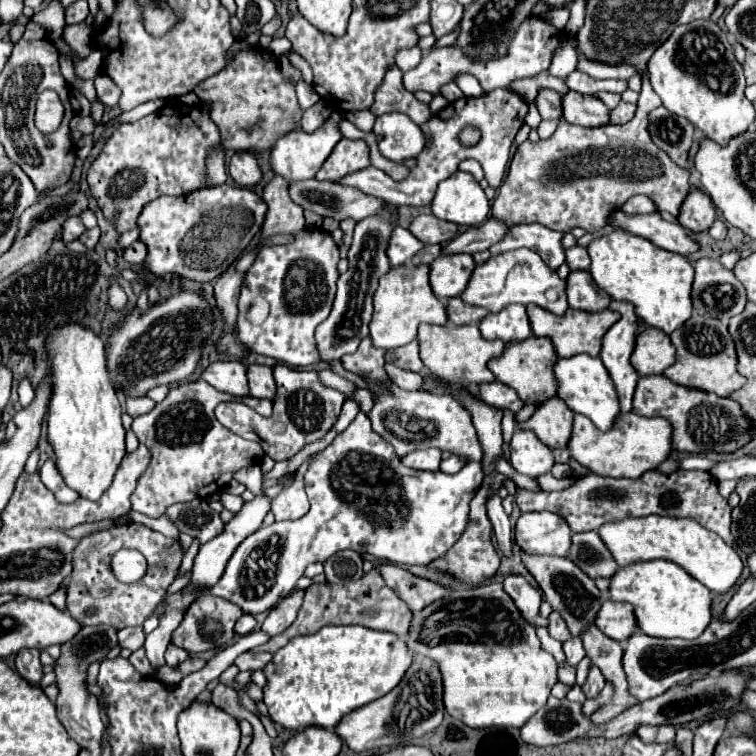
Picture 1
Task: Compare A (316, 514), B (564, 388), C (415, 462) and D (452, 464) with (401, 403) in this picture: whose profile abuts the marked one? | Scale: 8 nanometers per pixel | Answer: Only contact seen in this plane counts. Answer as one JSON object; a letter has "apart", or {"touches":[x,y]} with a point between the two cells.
{"A":{"touches":[383,437]},"B":"apart","C":{"touches":[421,449]},"D":{"touches":[460,456]}}

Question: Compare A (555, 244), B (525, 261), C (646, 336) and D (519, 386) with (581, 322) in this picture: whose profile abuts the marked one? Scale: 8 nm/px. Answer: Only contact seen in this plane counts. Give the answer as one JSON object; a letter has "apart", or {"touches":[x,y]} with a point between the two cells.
{"A":"apart","B":{"touches":[546,310]},"C":"apart","D":{"touches":[551,342]}}

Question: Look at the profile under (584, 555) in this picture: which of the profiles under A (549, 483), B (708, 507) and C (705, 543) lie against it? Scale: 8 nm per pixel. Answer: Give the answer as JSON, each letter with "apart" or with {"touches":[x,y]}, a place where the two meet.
{"A":"apart","B":{"touches":[583,532]},"C":{"touches":[608,548]}}

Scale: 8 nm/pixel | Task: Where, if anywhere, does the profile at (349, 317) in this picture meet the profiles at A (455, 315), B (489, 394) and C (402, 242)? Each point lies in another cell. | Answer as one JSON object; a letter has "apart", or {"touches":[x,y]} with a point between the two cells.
{"A":"apart","B":"apart","C":{"touches":[387,245]}}

